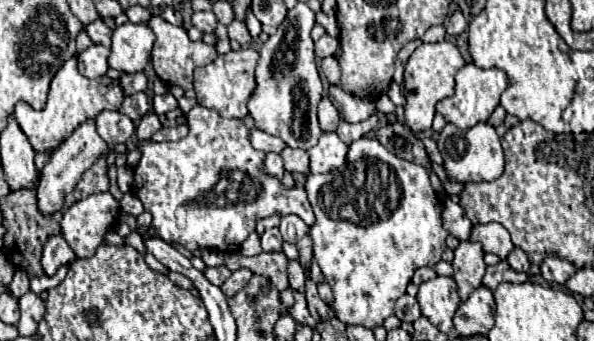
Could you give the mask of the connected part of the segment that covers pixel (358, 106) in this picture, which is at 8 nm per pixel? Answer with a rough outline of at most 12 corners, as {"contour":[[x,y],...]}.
{"contour":[[331,86],[347,122],[367,120],[375,112],[371,100]]}

